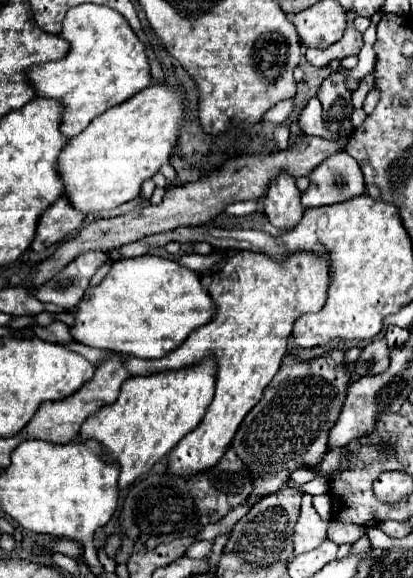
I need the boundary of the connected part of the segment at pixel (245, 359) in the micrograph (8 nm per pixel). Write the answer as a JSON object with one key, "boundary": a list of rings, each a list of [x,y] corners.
{"boundary":[[[240,251],[234,257],[228,259],[228,263],[224,265],[224,269],[220,273],[216,273],[216,277],[212,279],[212,285],[208,289],[214,307],[216,307],[216,315],[202,327],[198,327],[196,331],[192,331],[188,335],[188,339],[170,355],[156,359],[156,361],[142,361],[138,357],[128,357],[126,359],[126,367],[130,369],[132,375],[150,375],[154,371],[166,371],[166,369],[184,369],[184,367],[192,367],[196,363],[200,363],[202,359],[214,359],[216,361],[216,393],[214,393],[214,401],[208,407],[206,417],[202,419],[200,427],[194,429],[190,435],[186,435],[168,455],[168,471],[170,475],[182,475],[184,479],[188,479],[192,473],[200,473],[206,469],[212,469],[226,453],[226,449],[230,447],[240,423],[244,421],[244,417],[248,415],[250,407],[254,407],[260,399],[264,389],[268,387],[268,383],[272,381],[272,377],[278,373],[282,359],[286,355],[286,345],[288,345],[288,337],[292,333],[292,325],[294,321],[304,315],[304,313],[316,313],[320,311],[320,307],[326,301],[326,287],[330,283],[330,275],[328,275],[328,259],[326,255],[310,255],[310,253],[292,253],[288,255],[282,263],[270,259],[268,255],[262,253],[254,253],[254,251]]]}

